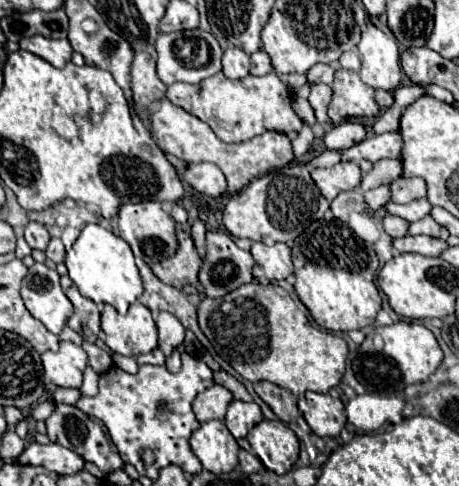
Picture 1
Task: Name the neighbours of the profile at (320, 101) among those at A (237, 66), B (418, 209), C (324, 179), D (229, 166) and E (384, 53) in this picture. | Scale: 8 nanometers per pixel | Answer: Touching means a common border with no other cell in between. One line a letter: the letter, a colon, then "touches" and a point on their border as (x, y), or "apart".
A: apart
B: apart
C: apart
D: apart
E: apart

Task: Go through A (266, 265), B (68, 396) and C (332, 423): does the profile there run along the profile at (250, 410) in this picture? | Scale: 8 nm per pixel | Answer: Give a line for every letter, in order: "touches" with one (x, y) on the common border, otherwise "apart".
A: apart
B: apart
C: apart

